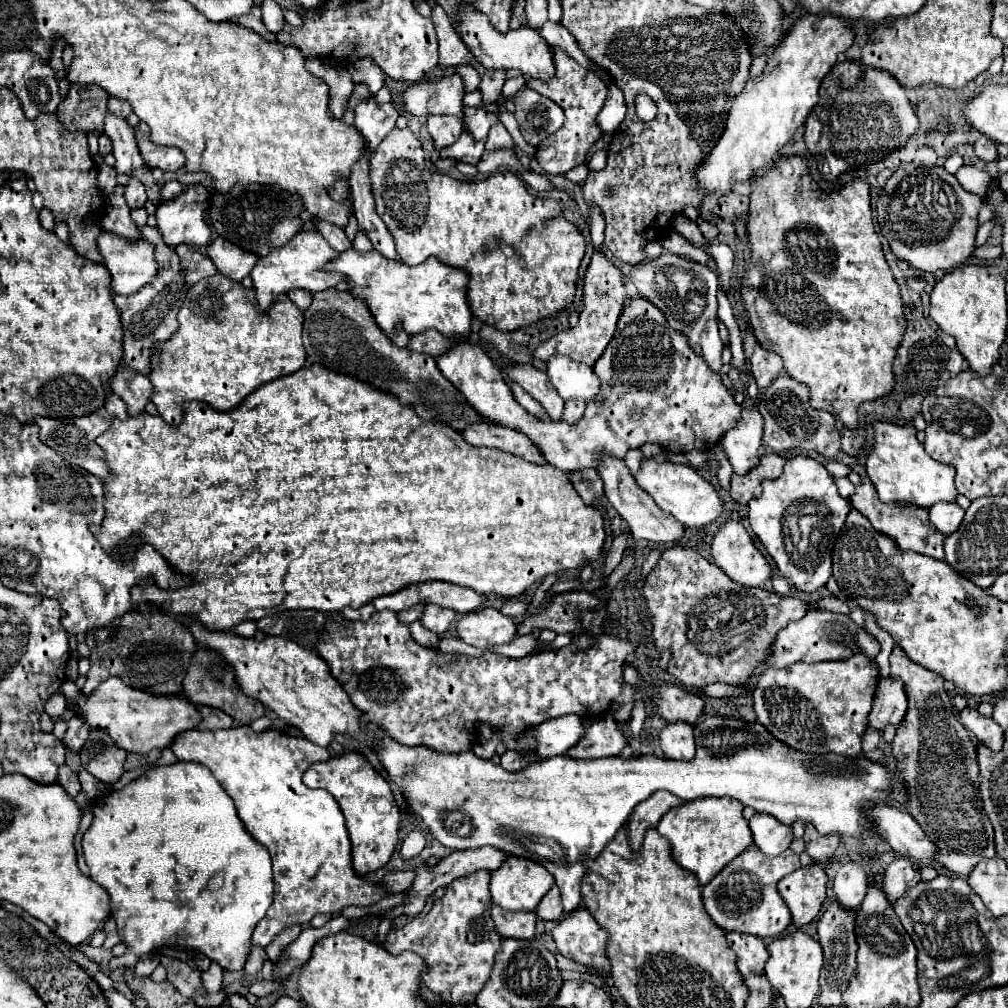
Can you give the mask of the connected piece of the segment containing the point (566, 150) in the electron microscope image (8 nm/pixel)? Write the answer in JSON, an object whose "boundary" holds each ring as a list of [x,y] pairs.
{"boundary":[[[552,47],[552,57],[554,57],[556,75],[548,81],[528,77],[526,85],[532,87],[534,91],[542,93],[544,97],[552,99],[566,113],[566,131],[556,131],[554,135],[550,135],[550,139],[540,143],[540,147],[536,149],[536,161],[548,175],[564,175],[572,167],[582,165],[588,149],[602,137],[602,131],[596,125],[596,115],[600,113],[600,109],[604,105],[608,87],[594,71],[576,63],[560,47]]]}

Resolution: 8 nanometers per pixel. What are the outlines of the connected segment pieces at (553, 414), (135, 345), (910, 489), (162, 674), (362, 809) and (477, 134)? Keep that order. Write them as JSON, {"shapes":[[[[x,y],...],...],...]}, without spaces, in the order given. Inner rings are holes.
{"shapes":[[[[518,365],[514,369],[516,371],[506,371],[510,379],[514,379],[520,387],[524,387],[544,407],[544,411],[552,421],[560,421],[564,411],[564,401],[554,391],[552,383],[546,379],[546,373],[532,365]]],[[[154,243],[154,247],[156,247],[154,257],[158,263],[158,275],[146,287],[136,291],[134,295],[112,295],[112,301],[120,311],[122,329],[124,329],[124,339],[122,339],[124,357],[122,359],[126,365],[130,365],[134,371],[138,371],[142,375],[150,373],[148,357],[150,357],[152,345],[156,341],[170,339],[170,335],[174,335],[174,331],[178,329],[176,313],[180,311],[184,295],[188,291],[176,251],[162,243]]],[[[876,421],[874,447],[866,459],[866,473],[884,503],[918,503],[918,507],[930,509],[938,501],[954,503],[958,491],[954,487],[954,467],[934,461],[924,445],[916,439],[914,425],[894,425]]],[[[128,613],[130,615],[114,619],[106,627],[92,629],[86,635],[86,643],[90,647],[90,671],[82,691],[90,693],[108,677],[120,677],[128,687],[150,695],[182,695],[182,681],[190,667],[192,653],[198,647],[190,629],[164,613]]],[[[346,753],[342,757],[328,759],[326,763],[314,763],[306,771],[304,783],[310,789],[326,789],[338,801],[352,843],[354,871],[358,871],[362,877],[376,869],[382,869],[398,845],[400,831],[400,807],[394,801],[392,789],[382,779],[382,775],[362,755]]],[[[466,107],[464,109],[464,127],[474,139],[486,139],[488,129],[498,123],[498,117],[494,113],[488,113],[482,107]]]]}

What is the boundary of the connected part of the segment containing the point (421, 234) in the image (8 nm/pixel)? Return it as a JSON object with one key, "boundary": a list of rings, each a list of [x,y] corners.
{"boundary":[[[392,129],[390,135],[386,135],[386,139],[378,145],[378,151],[374,153],[374,159],[370,159],[370,177],[372,177],[372,183],[374,183],[374,199],[376,199],[378,215],[382,217],[384,225],[392,233],[400,259],[406,265],[418,265],[418,263],[426,261],[428,257],[436,257],[440,263],[446,263],[450,267],[466,271],[468,277],[470,277],[468,287],[466,287],[466,299],[470,303],[472,315],[478,317],[480,321],[496,327],[496,329],[500,329],[500,331],[524,329],[524,327],[528,327],[528,325],[532,325],[532,323],[536,323],[544,317],[554,317],[556,313],[566,309],[572,303],[574,293],[576,293],[576,277],[578,277],[580,261],[582,261],[584,251],[586,251],[586,239],[570,221],[564,219],[560,205],[554,199],[538,199],[536,201],[536,197],[528,193],[526,185],[518,177],[514,177],[512,173],[496,173],[496,175],[490,175],[486,179],[466,183],[466,181],[458,181],[458,179],[452,179],[452,177],[442,175],[442,173],[432,173],[424,165],[424,159],[426,159],[426,155],[420,147],[420,141],[414,137],[414,133],[410,129]]]}

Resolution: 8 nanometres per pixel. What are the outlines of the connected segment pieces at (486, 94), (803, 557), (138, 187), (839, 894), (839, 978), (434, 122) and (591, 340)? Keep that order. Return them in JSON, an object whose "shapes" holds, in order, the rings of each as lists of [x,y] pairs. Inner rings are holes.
{"shapes":[[[[488,69],[482,75],[482,81],[478,85],[478,91],[482,93],[484,105],[490,105],[490,103],[498,101],[498,97],[502,95],[504,81],[506,81],[506,73],[502,69]]],[[[794,457],[784,465],[784,473],[782,477],[774,479],[774,481],[764,481],[762,483],[764,493],[758,499],[752,499],[748,503],[748,521],[752,531],[756,533],[756,537],[762,541],[762,545],[766,547],[766,551],[770,553],[770,557],[774,559],[780,575],[798,591],[804,593],[814,593],[818,589],[822,589],[826,585],[826,581],[832,575],[832,547],[834,541],[846,521],[846,515],[850,513],[850,501],[840,497],[836,485],[834,485],[834,477],[824,469],[822,463],[810,459],[810,457]]],[[[130,179],[126,189],[124,189],[124,199],[126,199],[126,205],[130,209],[138,209],[138,207],[144,207],[148,197],[146,197],[146,189],[142,183],[138,183],[136,179]]],[[[844,863],[834,877],[834,897],[844,911],[858,911],[866,897],[868,877],[860,863]]],[[[830,903],[822,919],[818,921],[818,937],[824,949],[824,967],[820,975],[820,995],[818,1003],[824,1007],[838,1007],[842,1005],[842,993],[848,987],[848,981],[856,969],[856,935],[854,935],[854,919],[856,913],[844,913],[838,909],[836,903]]],[[[436,115],[426,121],[428,133],[434,139],[434,147],[440,151],[444,147],[450,147],[454,141],[458,141],[462,133],[462,121],[448,117],[448,115]]],[[[594,251],[592,261],[590,261],[590,265],[586,269],[586,275],[584,275],[584,299],[582,299],[584,307],[582,307],[578,325],[574,329],[568,329],[568,331],[562,331],[562,333],[554,335],[552,339],[548,339],[542,345],[538,345],[534,357],[546,361],[546,357],[562,353],[562,355],[568,355],[568,357],[592,367],[602,357],[606,345],[614,337],[616,323],[622,315],[622,309],[630,301],[626,291],[624,291],[622,279],[624,279],[622,271],[606,257],[606,253],[604,251]]]]}

